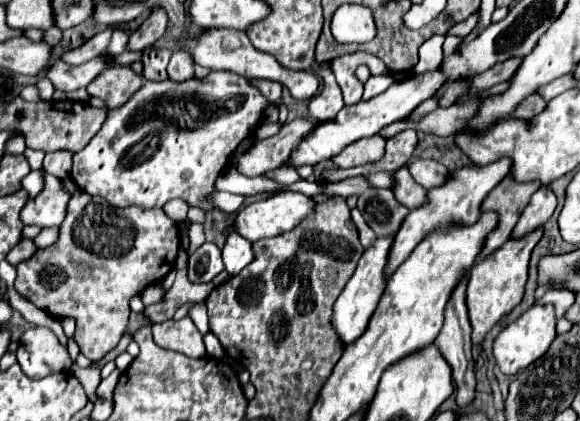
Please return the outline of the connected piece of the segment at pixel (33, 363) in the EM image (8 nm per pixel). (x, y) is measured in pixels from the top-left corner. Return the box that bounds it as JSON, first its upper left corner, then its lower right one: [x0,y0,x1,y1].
[17,327,73,379]

